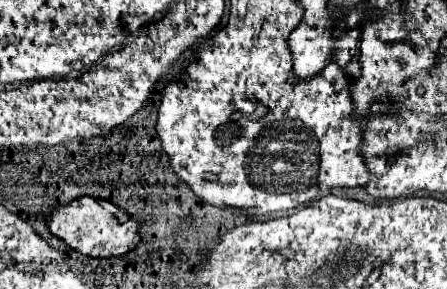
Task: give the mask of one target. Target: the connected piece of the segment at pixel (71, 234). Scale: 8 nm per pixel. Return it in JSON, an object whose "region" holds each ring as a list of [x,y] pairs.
{"region":[[[79,197],[47,215],[47,229],[51,235],[65,241],[65,245],[85,257],[117,257],[125,255],[139,243],[139,225],[135,219],[119,223],[95,197]]]}

